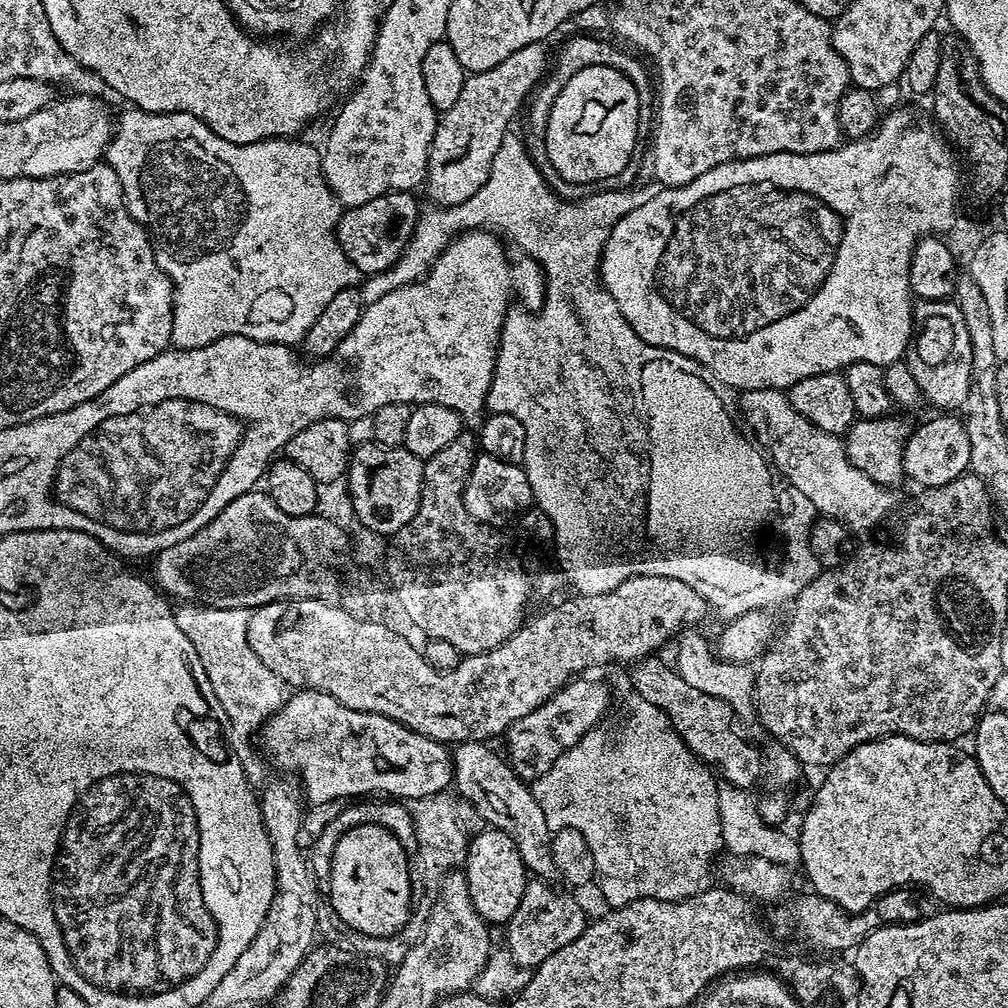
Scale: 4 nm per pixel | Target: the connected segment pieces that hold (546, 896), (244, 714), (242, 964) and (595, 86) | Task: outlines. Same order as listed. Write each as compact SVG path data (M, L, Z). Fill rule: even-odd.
M532 878L524 888L518 910L514 910L514 914L508 919L506 951L512 957L513 964L532 970L546 958L550 958L550 954L574 942L574 938L578 938L578 934L582 934L585 927L584 912L574 897L563 896L562 893L555 892L543 879Z
M191 602L181 603L179 607L175 609L178 630L182 630L186 638L190 638L192 656L210 689L211 699L222 706L226 739L241 761L248 762L252 756L248 739L255 732L257 735L268 717L284 703L285 685L273 672L266 670L266 666L262 666L262 658L258 658L258 654L250 650L249 613L245 609L210 608L206 604Z
M303 851L292 852L292 856L288 856L288 852L280 852L280 864L274 864L274 868L277 890L271 900L267 921L276 936L264 932L252 939L247 950L239 955L235 966L215 987L211 1003L238 1006L273 999L313 947L312 940L318 932L315 908L318 889Z
M588 64L583 67L565 82L564 89L561 87L555 93L545 126L546 152L559 179L566 183L586 184L618 174L634 157L636 139L640 136L641 93L632 83L632 77L627 72L611 68L609 64Z

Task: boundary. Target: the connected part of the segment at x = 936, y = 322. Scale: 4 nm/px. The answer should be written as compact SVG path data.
M951 299L919 301L914 308L914 332L910 344L913 353L936 352L928 364L918 369L923 399L929 400L936 410L959 409L972 385L972 347L959 306Z

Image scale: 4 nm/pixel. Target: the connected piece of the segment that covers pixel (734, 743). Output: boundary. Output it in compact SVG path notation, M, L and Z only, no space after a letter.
M653 654L631 665L635 695L666 713L672 729L679 734L700 764L711 766L721 777L724 775L731 787L748 790L760 768L760 752L732 729L732 708L722 698L714 698L714 694L702 694L702 690L694 690L694 686L683 680L671 663L663 664L660 658Z

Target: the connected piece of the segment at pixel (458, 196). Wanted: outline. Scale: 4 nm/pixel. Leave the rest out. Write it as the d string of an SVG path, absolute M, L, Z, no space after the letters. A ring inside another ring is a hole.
M543 43L522 46L498 66L471 73L458 94L458 102L450 106L438 120L436 133L428 148L426 189L433 205L449 208L470 198L486 182L492 169L494 154L509 131L508 123L517 119L524 101L549 71L548 52Z

